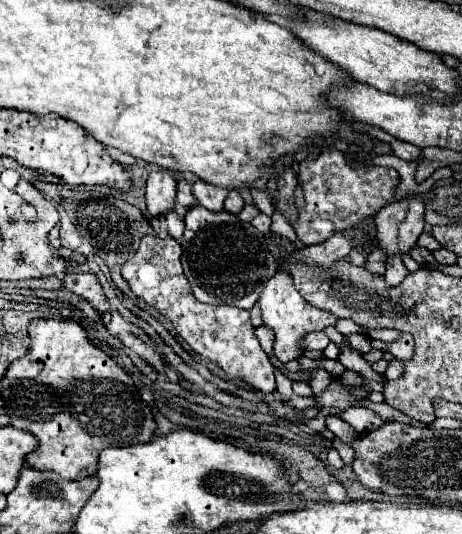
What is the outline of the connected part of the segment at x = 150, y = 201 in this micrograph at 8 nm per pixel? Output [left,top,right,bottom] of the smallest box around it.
[147,172,175,216]

